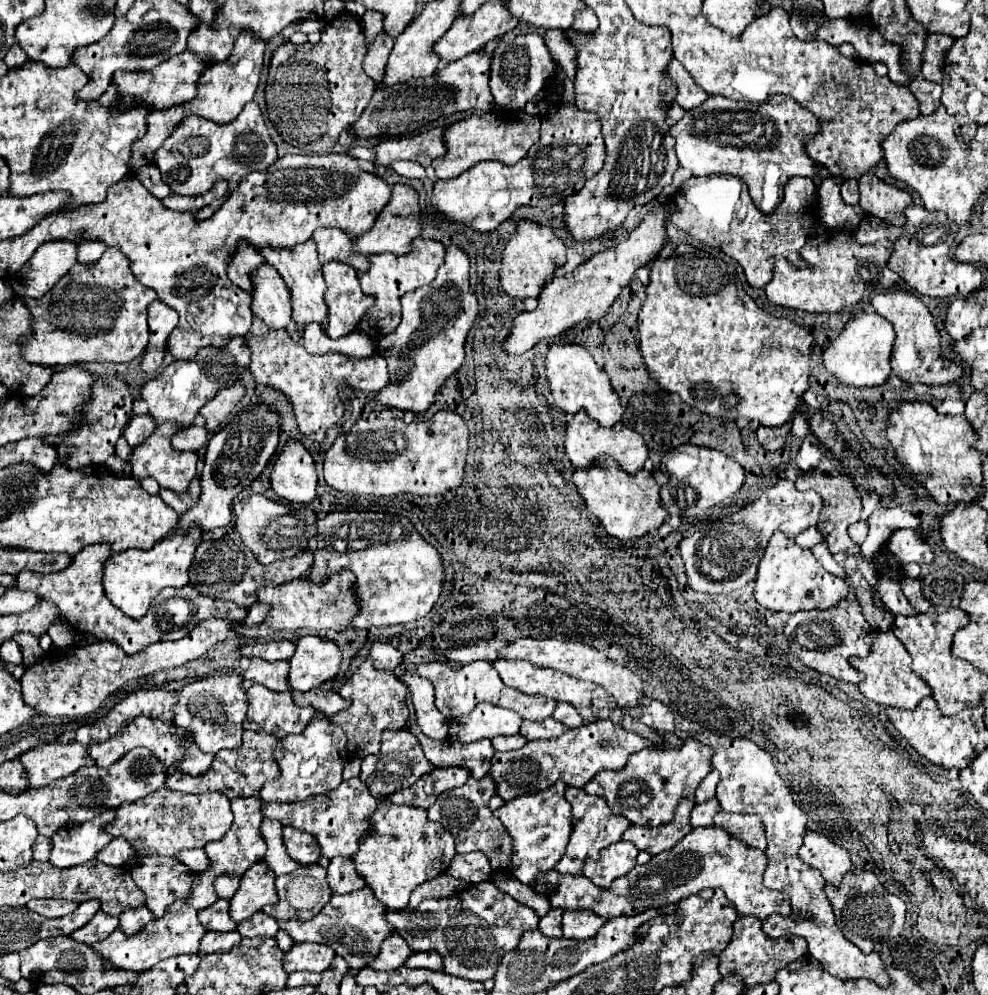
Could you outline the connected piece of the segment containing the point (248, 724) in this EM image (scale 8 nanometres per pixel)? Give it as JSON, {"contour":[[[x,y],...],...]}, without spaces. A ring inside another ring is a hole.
{"contour":[[[255,684],[247,690],[247,698],[249,710],[243,722],[245,730],[267,732],[277,738],[285,738],[289,734],[301,734],[315,716],[313,708],[299,708],[293,702],[291,690],[273,692]]]}

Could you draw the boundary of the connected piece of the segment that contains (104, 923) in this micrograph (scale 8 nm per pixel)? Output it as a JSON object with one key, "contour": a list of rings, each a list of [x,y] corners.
{"contour":[[[99,910],[91,918],[91,922],[87,922],[83,928],[75,930],[75,934],[71,938],[77,942],[83,942],[83,944],[95,944],[99,940],[105,940],[117,926],[119,926],[119,918],[113,918]]]}

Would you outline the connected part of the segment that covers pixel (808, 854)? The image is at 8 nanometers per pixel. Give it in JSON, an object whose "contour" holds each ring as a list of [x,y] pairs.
{"contour":[[[807,830],[805,842],[799,848],[799,858],[811,868],[817,868],[831,886],[839,886],[841,878],[853,868],[845,848],[813,830]]]}

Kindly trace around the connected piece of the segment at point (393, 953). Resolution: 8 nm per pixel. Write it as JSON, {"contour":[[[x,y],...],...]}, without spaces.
{"contour":[[[391,934],[381,942],[381,950],[375,962],[371,962],[371,968],[375,970],[395,970],[405,964],[405,960],[413,954],[411,946],[397,934]]]}

